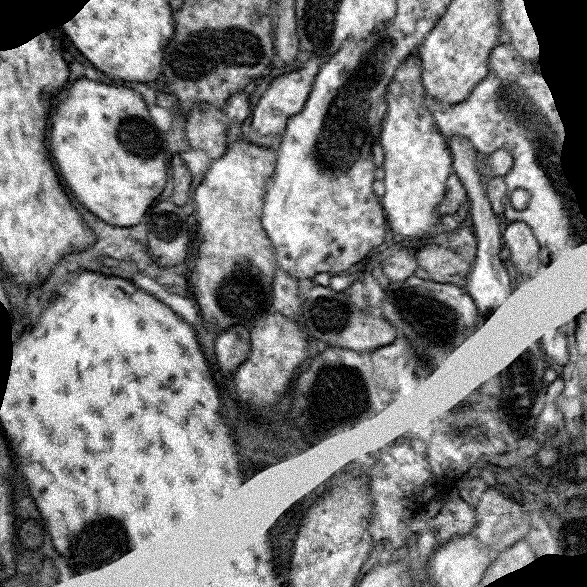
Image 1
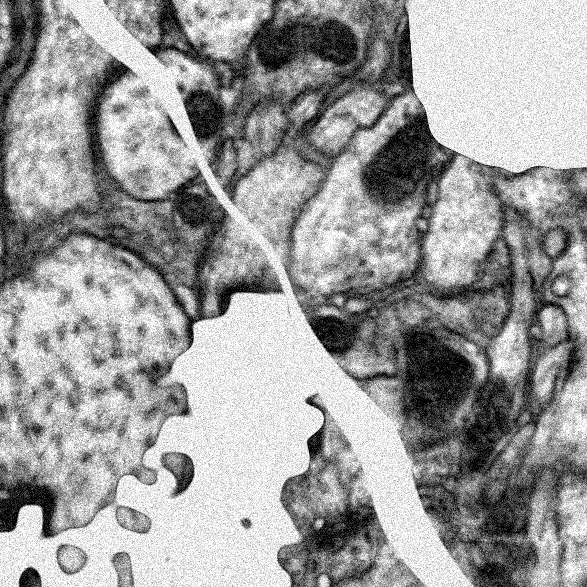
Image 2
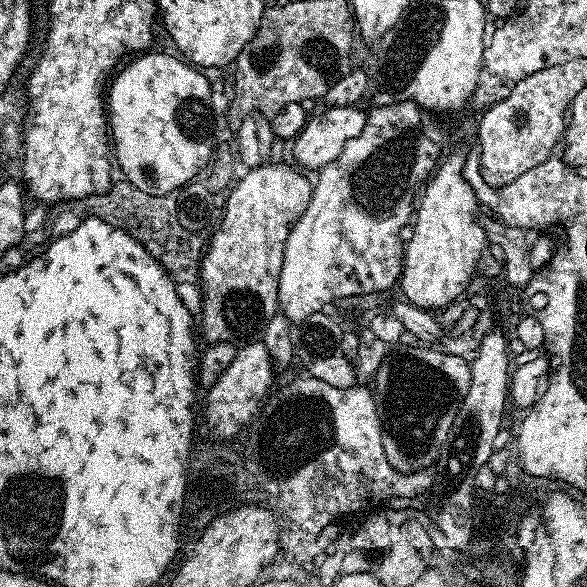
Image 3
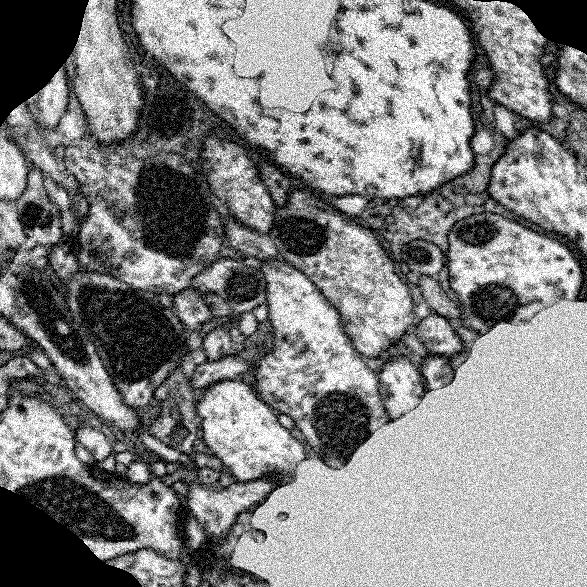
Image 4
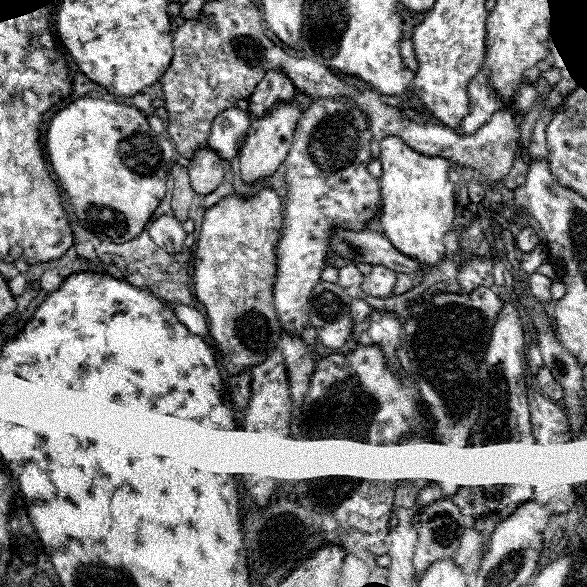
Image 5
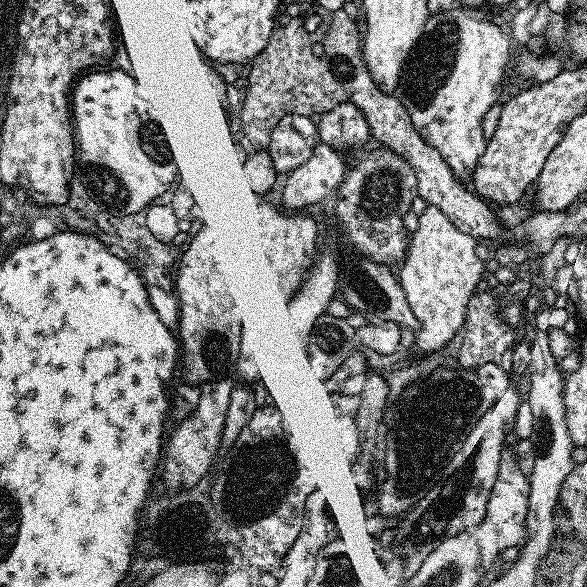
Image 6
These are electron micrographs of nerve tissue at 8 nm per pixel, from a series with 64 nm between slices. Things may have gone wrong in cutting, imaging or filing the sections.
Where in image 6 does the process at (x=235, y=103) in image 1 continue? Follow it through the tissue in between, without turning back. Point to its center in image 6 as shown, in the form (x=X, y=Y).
(x=291, y=143)

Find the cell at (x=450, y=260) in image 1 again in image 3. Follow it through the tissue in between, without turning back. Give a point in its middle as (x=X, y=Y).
(x=420, y=324)

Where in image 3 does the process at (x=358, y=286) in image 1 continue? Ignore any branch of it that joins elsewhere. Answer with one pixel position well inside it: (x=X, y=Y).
(x=350, y=345)

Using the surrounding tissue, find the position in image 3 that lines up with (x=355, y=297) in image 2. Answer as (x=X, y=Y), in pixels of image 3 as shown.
(x=344, y=304)

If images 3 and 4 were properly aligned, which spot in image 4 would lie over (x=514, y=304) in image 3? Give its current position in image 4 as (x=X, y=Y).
(x=165, y=473)

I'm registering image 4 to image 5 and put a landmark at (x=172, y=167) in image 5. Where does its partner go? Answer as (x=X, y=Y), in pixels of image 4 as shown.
(x=462, y=310)

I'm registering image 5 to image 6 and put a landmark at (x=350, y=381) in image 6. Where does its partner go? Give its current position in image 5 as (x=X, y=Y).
(x=358, y=339)

